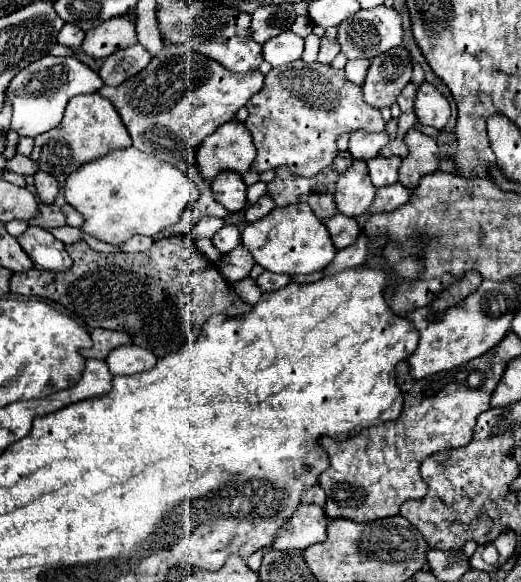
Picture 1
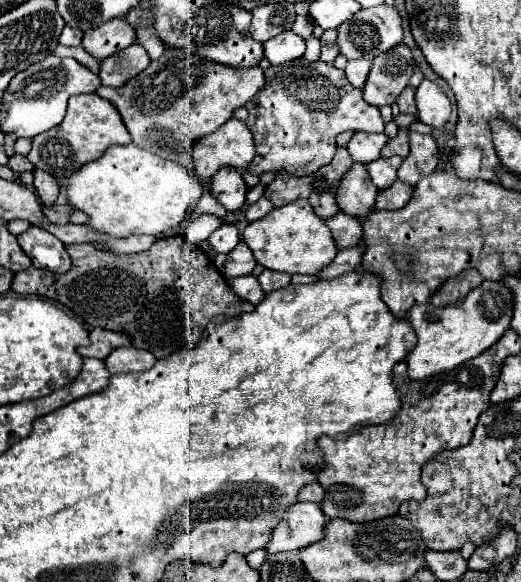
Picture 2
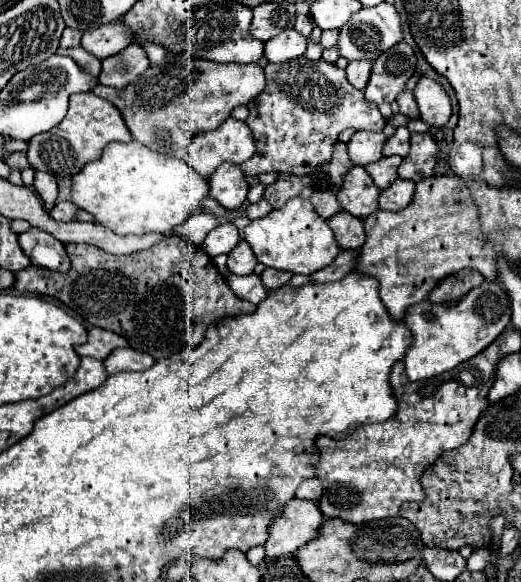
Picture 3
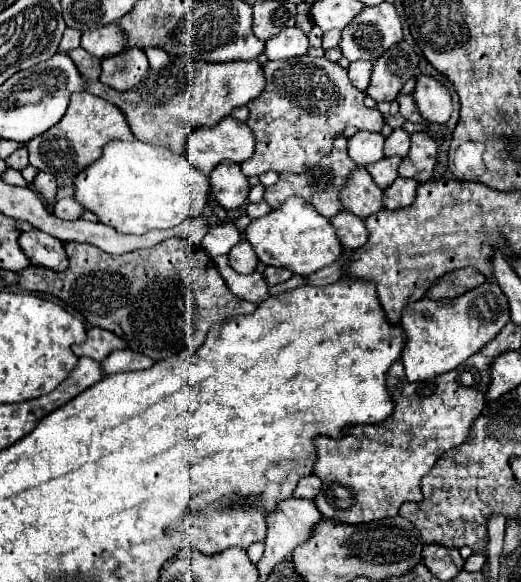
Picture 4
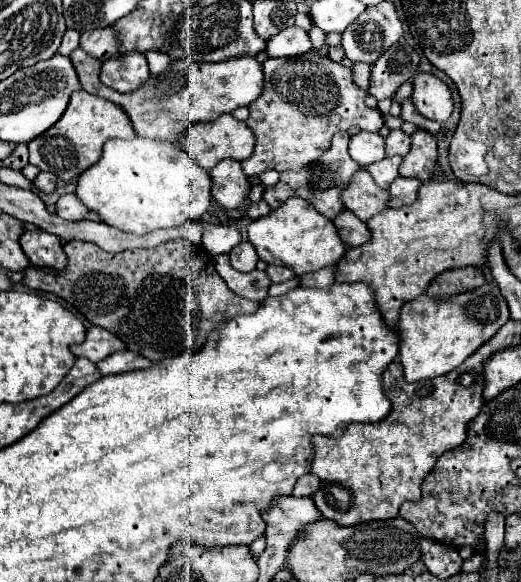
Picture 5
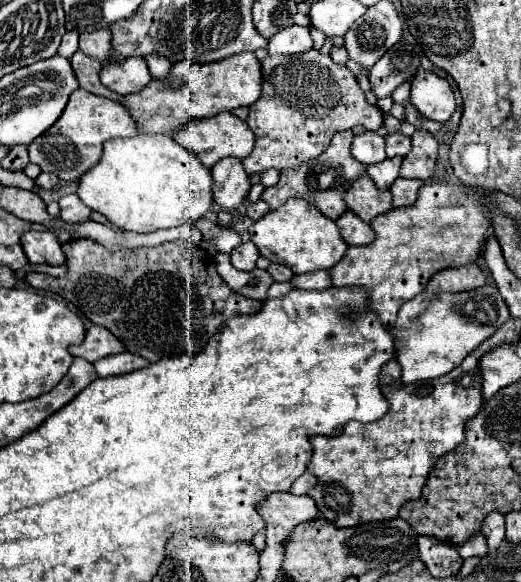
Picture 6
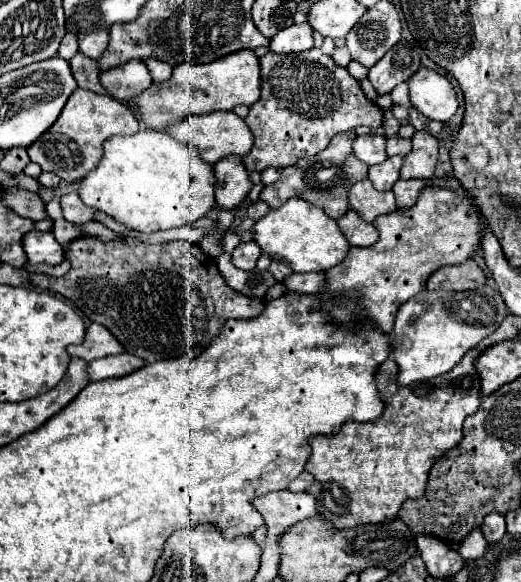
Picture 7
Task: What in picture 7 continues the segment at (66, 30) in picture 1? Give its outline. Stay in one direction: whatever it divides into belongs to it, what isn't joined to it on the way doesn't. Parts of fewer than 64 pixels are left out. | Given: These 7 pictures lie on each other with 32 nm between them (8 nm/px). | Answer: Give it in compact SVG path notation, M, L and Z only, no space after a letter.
M66 32L66 36L62 38L58 56L64 60L70 60L76 52L78 52L78 36L76 36L76 32Z

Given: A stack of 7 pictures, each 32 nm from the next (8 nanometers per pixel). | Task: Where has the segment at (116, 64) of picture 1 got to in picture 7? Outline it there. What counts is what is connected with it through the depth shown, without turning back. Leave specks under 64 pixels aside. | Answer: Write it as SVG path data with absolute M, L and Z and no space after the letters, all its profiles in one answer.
M130 60L122 66L100 72L100 82L110 94L128 104L128 98L148 88L152 84L152 78L142 60Z

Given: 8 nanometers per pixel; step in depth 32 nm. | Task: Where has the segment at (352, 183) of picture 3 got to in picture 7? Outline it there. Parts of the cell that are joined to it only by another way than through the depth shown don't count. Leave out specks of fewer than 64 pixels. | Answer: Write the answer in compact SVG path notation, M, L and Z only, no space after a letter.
M368 178L356 182L348 192L350 208L358 212L364 222L374 222L376 216L396 210L392 192L378 192Z

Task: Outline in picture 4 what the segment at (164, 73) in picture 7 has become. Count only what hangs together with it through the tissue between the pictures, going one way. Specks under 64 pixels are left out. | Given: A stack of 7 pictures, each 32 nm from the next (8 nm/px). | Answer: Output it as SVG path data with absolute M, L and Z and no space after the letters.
M146 48L146 56L148 56L148 62L150 62L150 68L154 68L154 70L164 68L166 62L170 60L168 54L162 48Z

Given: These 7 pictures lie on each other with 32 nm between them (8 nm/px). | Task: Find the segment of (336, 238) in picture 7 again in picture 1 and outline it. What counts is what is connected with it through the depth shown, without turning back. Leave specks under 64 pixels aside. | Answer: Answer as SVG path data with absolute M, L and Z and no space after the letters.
M308 204L274 208L264 218L246 224L246 228L242 230L242 246L250 250L254 262L260 264L264 270L286 276L318 272L326 268L336 256L336 248L330 244L330 234L326 232L326 226L314 216L314 212L310 212Z

